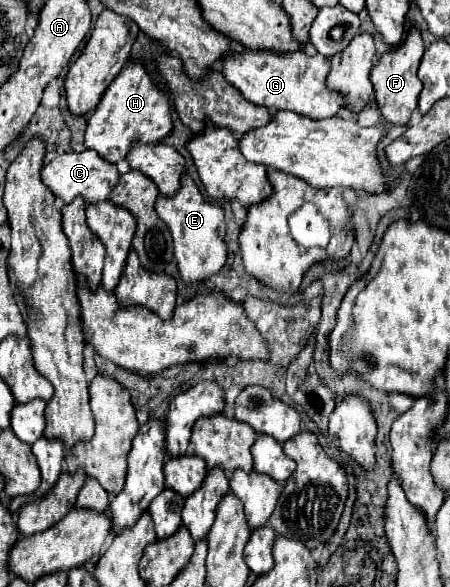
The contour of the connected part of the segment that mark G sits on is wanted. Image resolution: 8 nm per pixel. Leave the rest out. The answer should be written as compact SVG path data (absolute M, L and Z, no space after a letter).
M245 47L223 57L221 71L225 79L235 85L247 101L273 111L295 111L309 119L335 117L345 107L345 99L337 91L329 91L325 77L329 73L329 59L323 55L305 55L303 51L279 55L271 51L249 51Z

